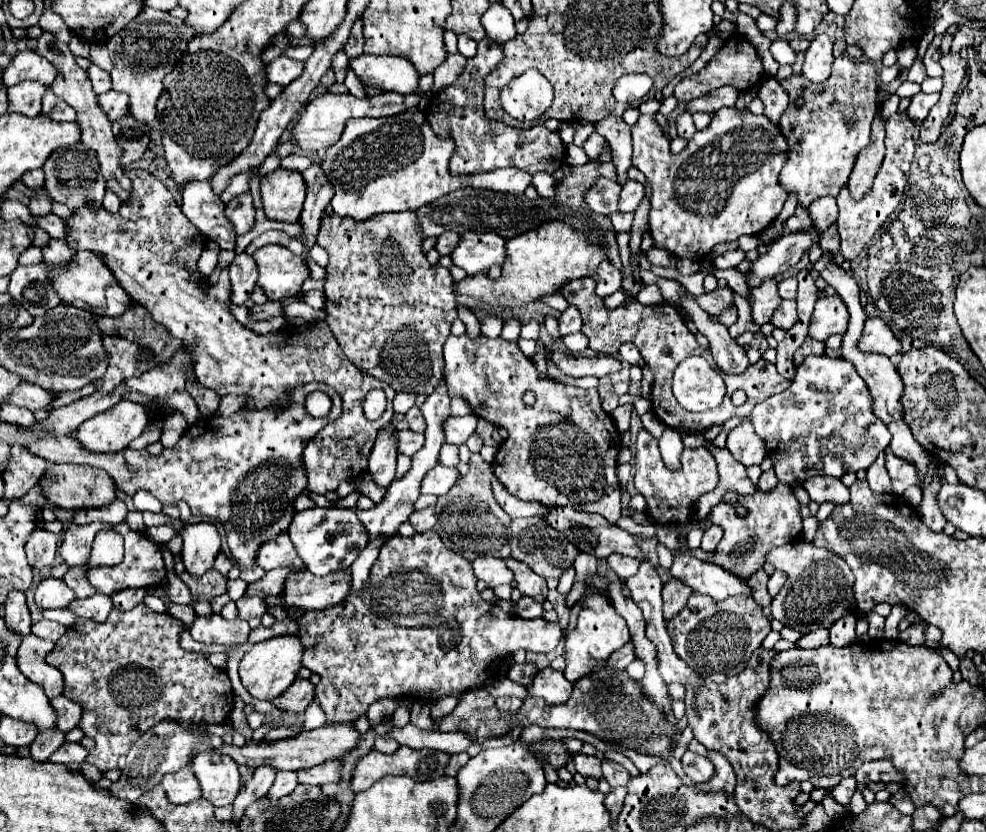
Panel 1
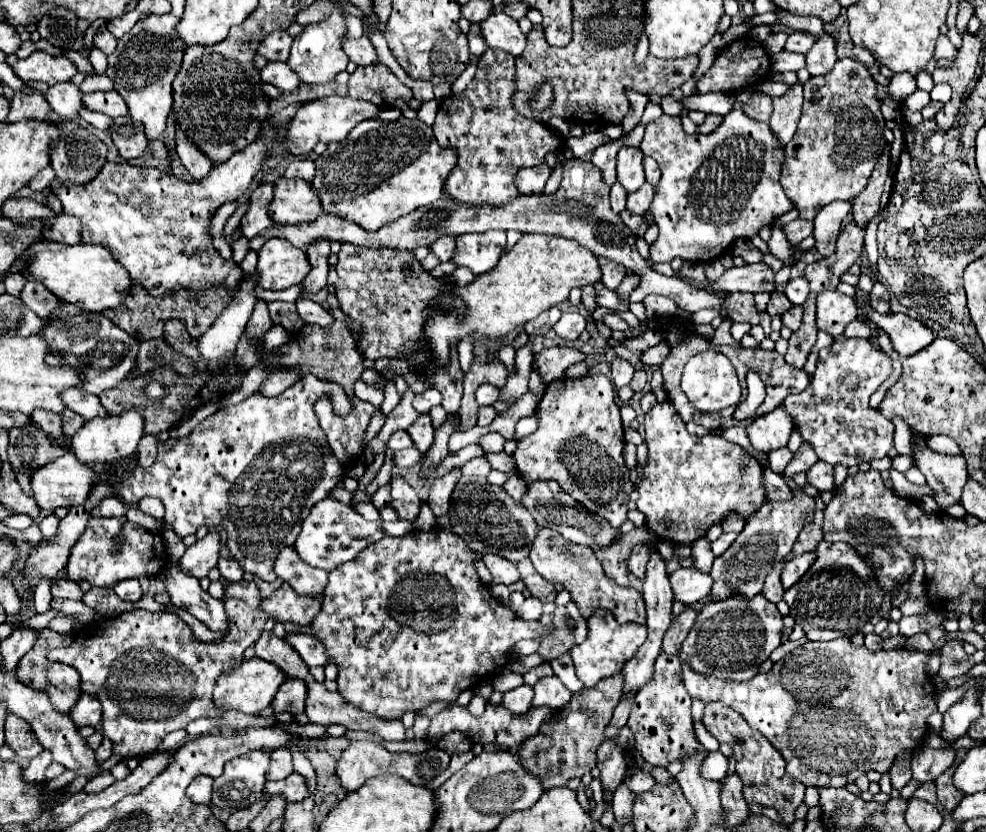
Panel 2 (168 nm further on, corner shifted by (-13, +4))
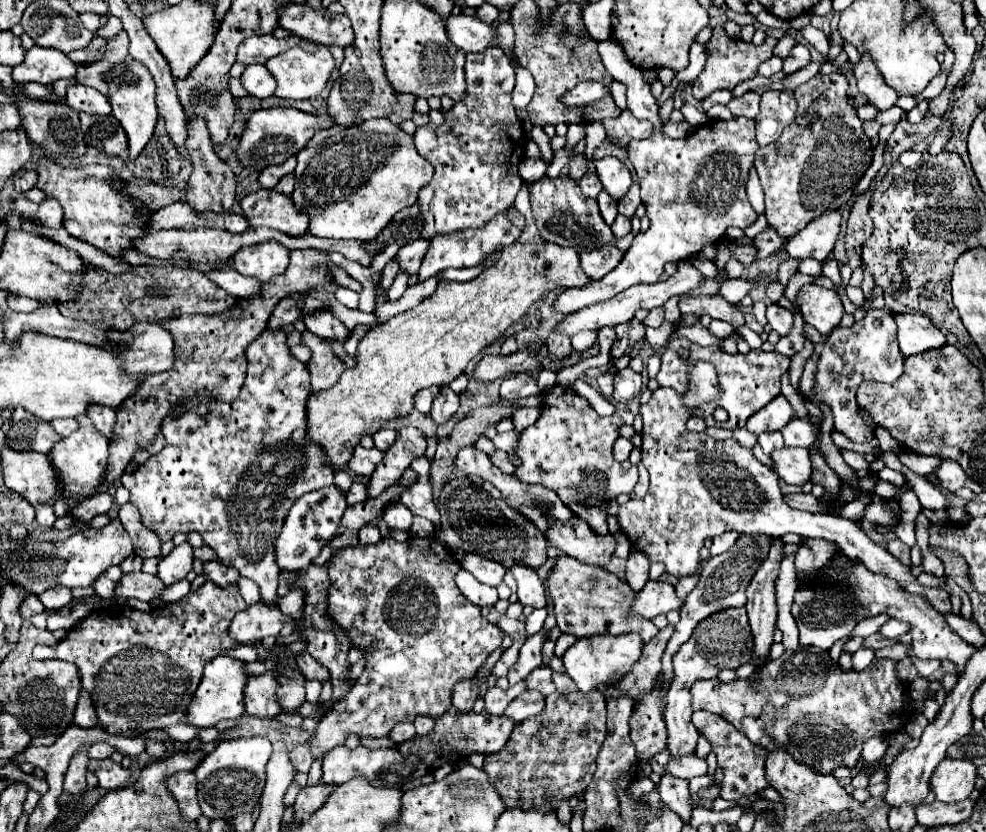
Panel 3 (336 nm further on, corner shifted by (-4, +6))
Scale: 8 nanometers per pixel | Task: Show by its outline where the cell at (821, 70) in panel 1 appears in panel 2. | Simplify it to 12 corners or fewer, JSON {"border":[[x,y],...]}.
{"border":[[822,33],[806,53],[810,75],[832,71],[836,41]]}

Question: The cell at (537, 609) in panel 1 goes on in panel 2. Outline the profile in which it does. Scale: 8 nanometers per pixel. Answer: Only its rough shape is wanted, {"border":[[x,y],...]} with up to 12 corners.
{"border":[[528,597],[518,609],[526,619],[540,619],[542,601]]}

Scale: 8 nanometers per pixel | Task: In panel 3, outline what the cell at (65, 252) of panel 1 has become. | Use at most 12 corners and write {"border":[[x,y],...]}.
{"border":[[55,199],[39,203],[37,217],[43,225],[59,229],[63,209]]}

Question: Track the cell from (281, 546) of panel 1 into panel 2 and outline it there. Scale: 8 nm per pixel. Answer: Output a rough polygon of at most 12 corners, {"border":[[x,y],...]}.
{"border":[[292,545],[276,557],[274,571],[300,595],[318,595],[324,569],[304,565]]}

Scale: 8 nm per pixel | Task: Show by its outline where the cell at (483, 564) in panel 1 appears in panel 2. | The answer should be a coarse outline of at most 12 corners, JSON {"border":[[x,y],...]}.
{"border":[[488,553],[482,561],[494,583],[512,585],[520,579],[516,565]]}

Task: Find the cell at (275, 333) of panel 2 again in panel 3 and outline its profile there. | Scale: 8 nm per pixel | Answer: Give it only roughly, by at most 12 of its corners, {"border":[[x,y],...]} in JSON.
{"border":[[285,331],[241,393],[179,405],[123,475],[161,541],[197,531],[277,597],[291,505],[333,483]]}

